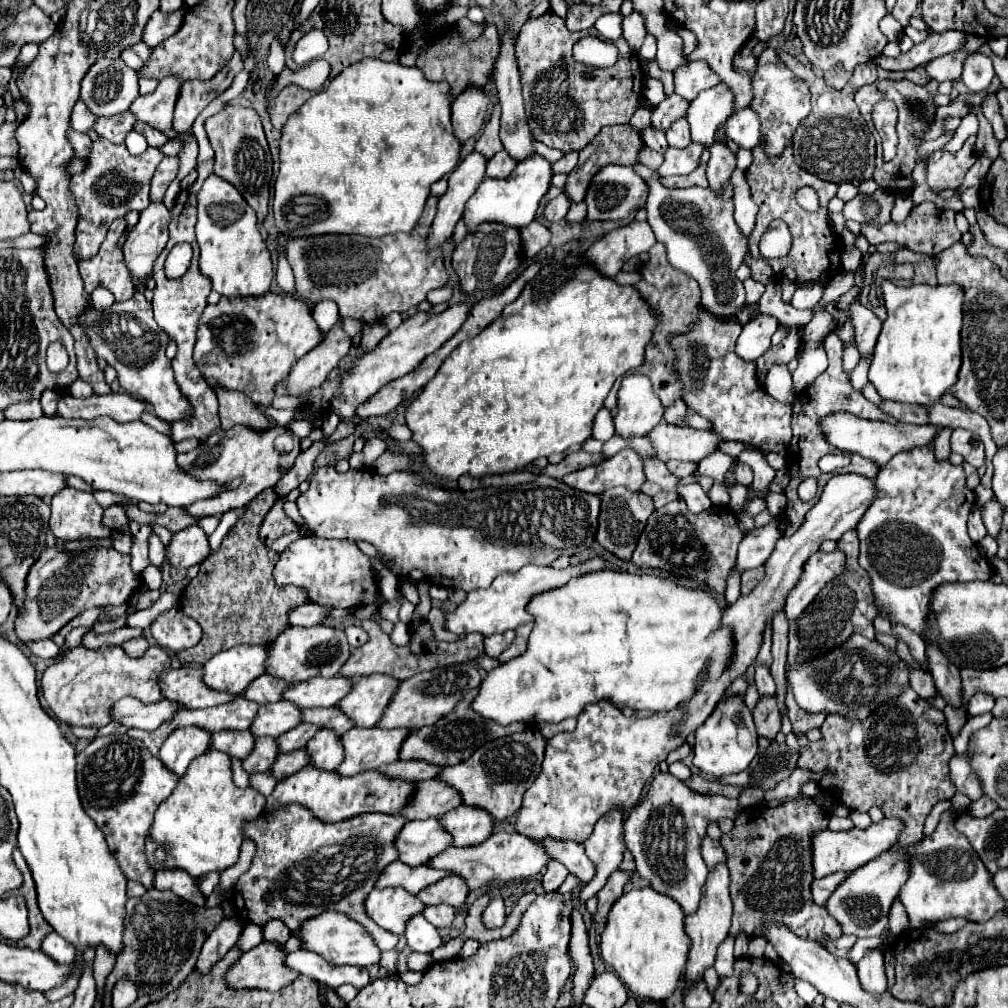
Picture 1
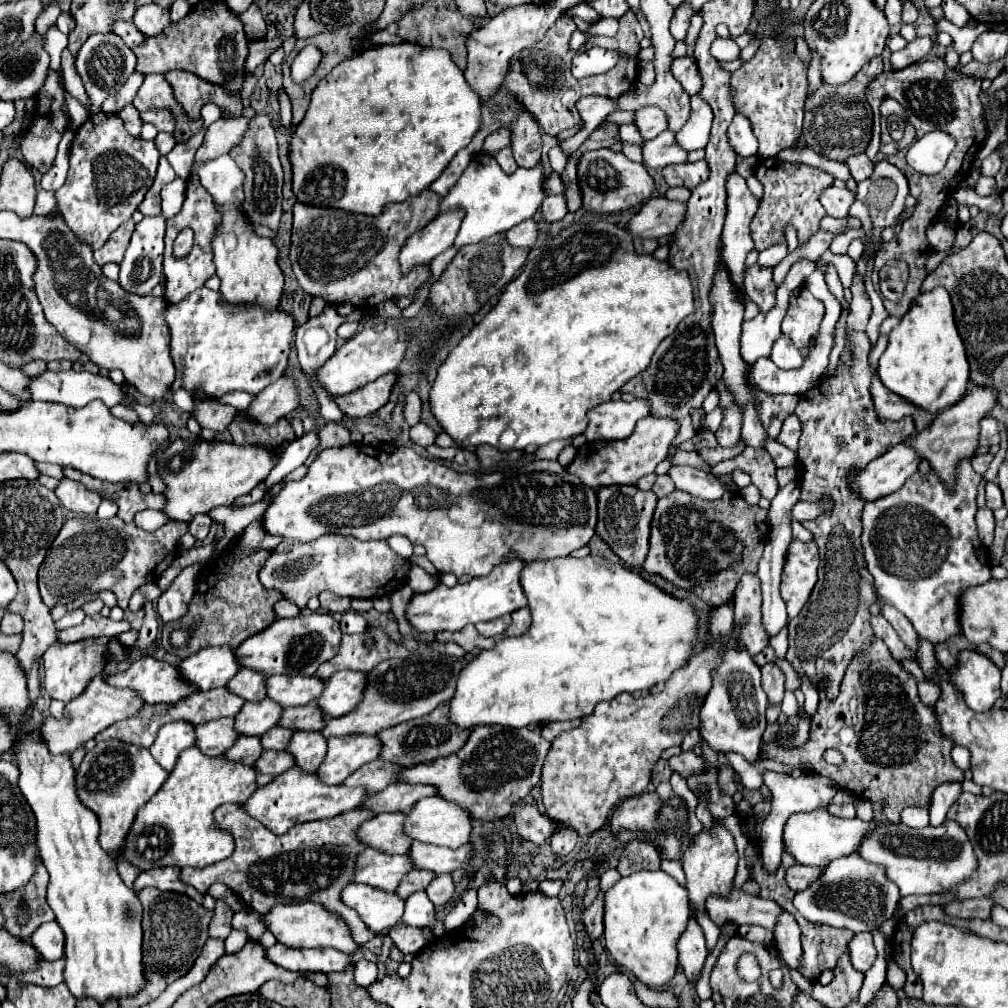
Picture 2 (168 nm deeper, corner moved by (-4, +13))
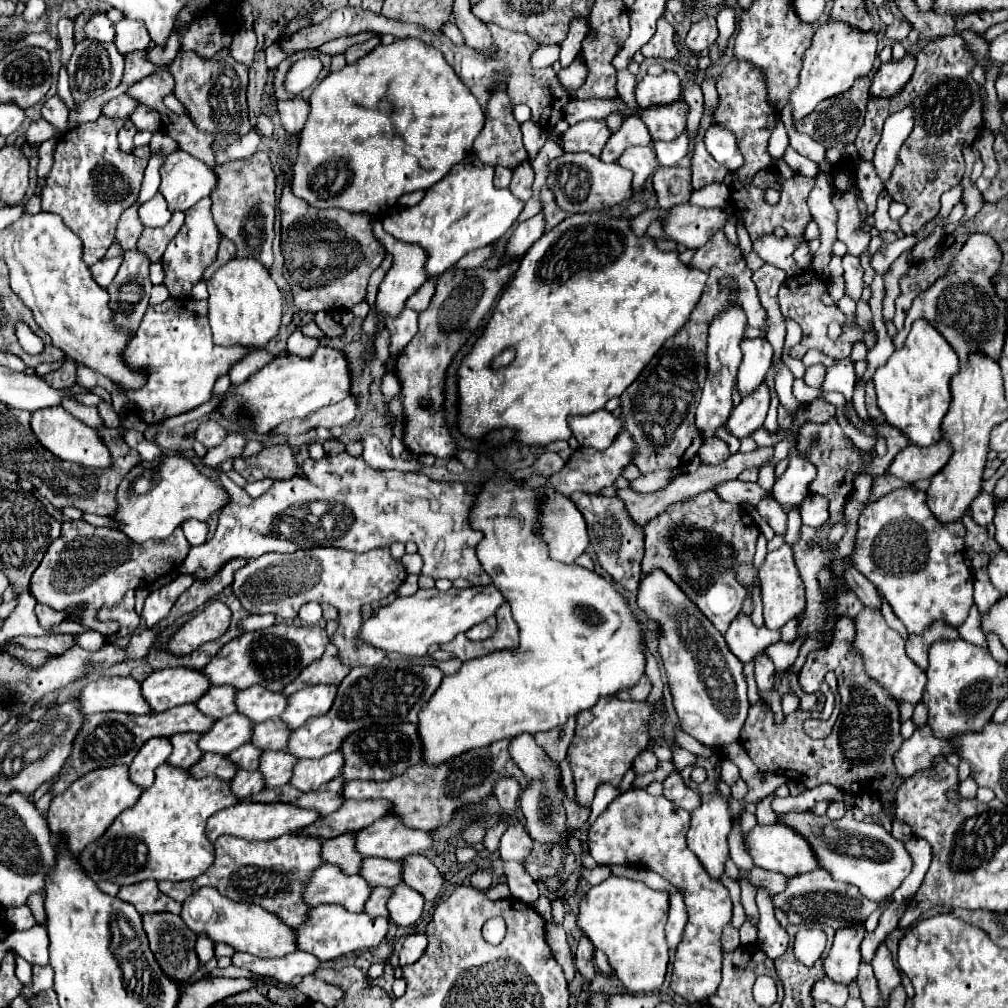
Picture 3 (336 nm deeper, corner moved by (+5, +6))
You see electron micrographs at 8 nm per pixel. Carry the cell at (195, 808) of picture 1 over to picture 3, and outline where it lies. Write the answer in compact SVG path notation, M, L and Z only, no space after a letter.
M163 763L161 767L155 769L155 783L141 793L139 801L133 807L125 809L125 813L121 813L117 817L117 821L113 821L113 825L109 825L109 829L99 837L99 841L89 843L77 855L77 861L79 861L81 869L95 883L111 881L111 883L117 883L119 887L133 885L133 883L139 883L145 879L187 881L187 879L199 877L213 863L213 843L205 835L205 823L219 809L231 807L235 803L237 803L237 799L231 793L229 781L219 781L217 777L195 779L187 771Z

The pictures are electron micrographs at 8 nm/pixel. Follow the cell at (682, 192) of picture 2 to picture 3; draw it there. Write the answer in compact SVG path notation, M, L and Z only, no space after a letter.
M725 183L707 185L705 189L693 191L689 203L699 205L699 207L721 207L723 209L729 205L729 187Z

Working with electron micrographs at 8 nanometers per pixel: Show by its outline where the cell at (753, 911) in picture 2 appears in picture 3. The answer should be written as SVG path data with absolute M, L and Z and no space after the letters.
M645 789L623 791L591 825L589 829L589 853L597 863L605 865L635 865L659 873L675 889L683 891L687 907L685 933L681 945L677 945L671 989L687 1003L707 1005L711 993L721 983L722 956L721 931L731 917L729 891L705 873L705 867L697 861L685 843L689 829L689 811L677 807L663 795L653 797Z

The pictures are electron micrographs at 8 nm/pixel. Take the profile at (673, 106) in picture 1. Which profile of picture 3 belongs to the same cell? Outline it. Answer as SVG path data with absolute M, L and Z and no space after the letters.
M629 117L629 119L623 121L623 125L619 127L619 131L615 131L611 135L611 139L603 147L603 153L601 153L599 159L605 161L605 163L617 161L619 155L627 147L633 147L633 145L649 145L649 141L651 141L651 137L649 137L647 125L639 117Z

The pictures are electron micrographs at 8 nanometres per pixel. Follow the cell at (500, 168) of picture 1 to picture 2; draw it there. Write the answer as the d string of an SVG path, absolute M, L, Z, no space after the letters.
M502 148L494 158L496 158L496 162L500 164L500 168L502 168L506 174L512 174L512 172L518 168L518 164L516 164L510 148Z

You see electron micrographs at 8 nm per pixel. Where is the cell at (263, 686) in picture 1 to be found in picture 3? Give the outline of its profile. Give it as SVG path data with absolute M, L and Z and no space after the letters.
M221 685L221 687L211 687L205 691L205 695L201 695L197 701L195 701L195 707L211 717L211 719L221 719L221 717L227 717L235 711L235 705L233 705L233 697L235 697L235 689L231 685Z

